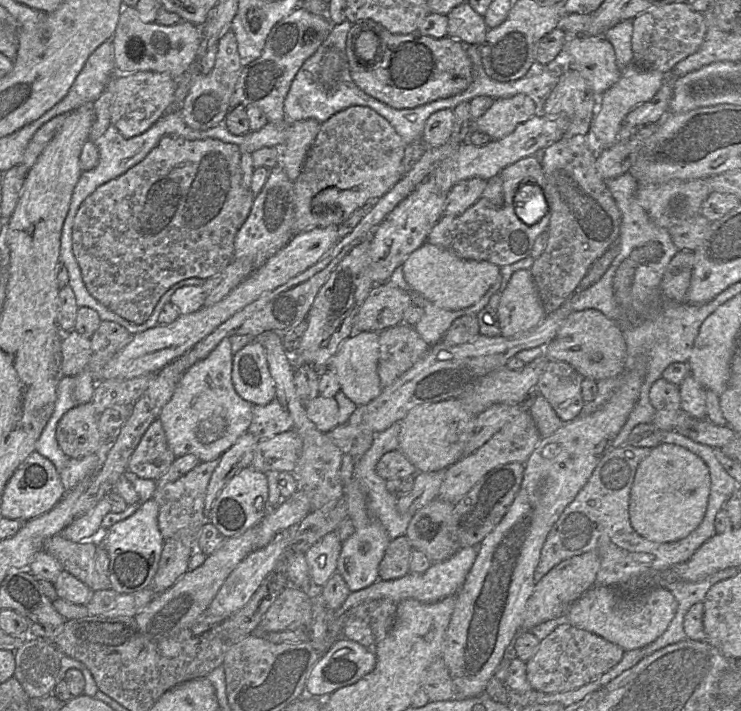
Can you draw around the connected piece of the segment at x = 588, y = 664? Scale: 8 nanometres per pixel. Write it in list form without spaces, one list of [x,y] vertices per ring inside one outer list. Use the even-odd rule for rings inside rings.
[[[568,622],[559,624],[540,640],[535,654],[526,661],[527,679],[532,689],[544,693],[571,691],[579,688],[611,669],[623,657],[618,645]]]

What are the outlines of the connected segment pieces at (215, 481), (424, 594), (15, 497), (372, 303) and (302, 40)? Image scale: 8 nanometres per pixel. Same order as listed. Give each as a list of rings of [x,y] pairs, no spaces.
[[[247,431],[219,458],[206,490],[204,501],[206,515],[227,482],[239,470],[251,466],[258,441],[258,438]]]
[[[478,546],[460,548],[448,559],[432,563],[430,567],[421,574],[409,573],[402,578],[382,581],[378,579],[371,586],[350,592],[342,606],[333,612],[337,618],[343,615],[352,607],[364,602],[380,598],[389,598],[395,603],[405,599],[415,599],[423,603],[434,603],[449,596],[457,596],[471,567],[473,566],[478,553]]]
[[[33,451],[13,472],[1,498],[1,516],[27,522],[51,510],[65,495],[61,477],[53,463]]]
[[[386,282],[374,285],[353,319],[351,335],[363,331],[381,332],[387,328],[403,323],[405,310],[412,305],[410,295],[395,285]]]
[[[301,6],[281,19],[268,34],[261,55],[241,68],[229,101],[229,110],[256,106],[264,112],[268,121],[285,121],[283,106],[291,83],[305,60],[312,56],[328,37],[332,27],[328,17],[315,15]]]

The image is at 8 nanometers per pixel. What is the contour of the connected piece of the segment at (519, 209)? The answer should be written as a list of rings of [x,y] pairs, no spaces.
[[[522,185],[514,196],[515,213],[527,225],[533,225],[549,213],[549,206],[541,186]]]

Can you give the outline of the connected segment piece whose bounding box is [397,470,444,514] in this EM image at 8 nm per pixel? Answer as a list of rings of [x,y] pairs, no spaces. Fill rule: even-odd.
[[[444,470],[433,472],[417,472],[412,490],[402,496],[397,496],[399,513],[414,514],[438,497],[439,489],[444,478]]]

